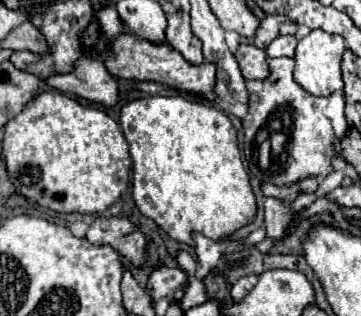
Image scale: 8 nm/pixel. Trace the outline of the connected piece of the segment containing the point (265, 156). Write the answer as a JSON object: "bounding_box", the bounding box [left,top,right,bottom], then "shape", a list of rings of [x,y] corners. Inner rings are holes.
{"bounding_box":[242,57,336,185],"shape":[[[276,57],[276,59],[268,59],[268,65],[270,65],[270,77],[264,79],[264,87],[260,93],[250,93],[250,109],[248,109],[248,115],[242,119],[244,135],[246,135],[244,157],[248,161],[250,173],[256,179],[260,179],[264,183],[274,183],[274,185],[292,185],[306,177],[320,177],[320,175],[332,173],[332,159],[336,157],[336,143],[334,143],[332,123],[324,115],[324,107],[328,105],[328,99],[310,95],[292,79],[294,59]],[[276,135],[278,135],[278,139],[282,137],[280,157],[272,155],[272,139],[276,139]]]}

